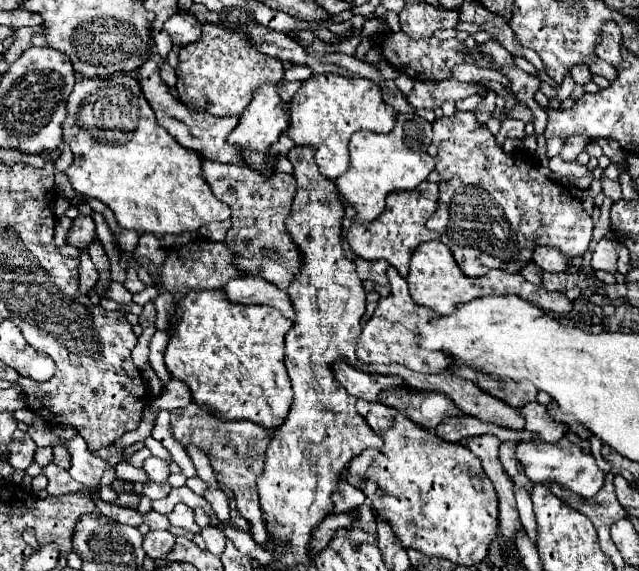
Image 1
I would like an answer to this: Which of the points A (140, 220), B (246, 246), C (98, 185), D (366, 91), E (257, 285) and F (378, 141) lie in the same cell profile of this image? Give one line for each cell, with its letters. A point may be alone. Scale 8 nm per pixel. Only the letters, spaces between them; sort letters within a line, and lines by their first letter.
A C
B
D
E
F

